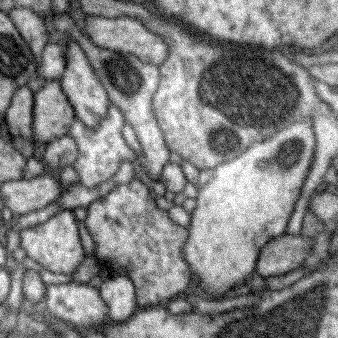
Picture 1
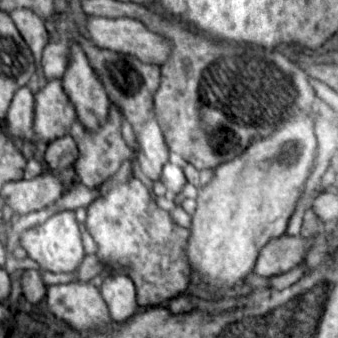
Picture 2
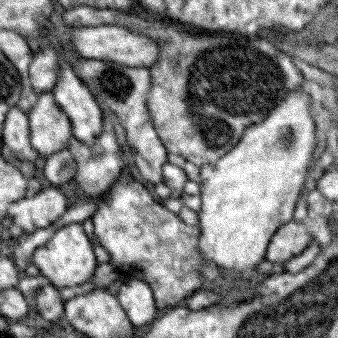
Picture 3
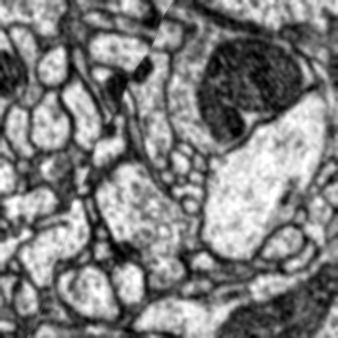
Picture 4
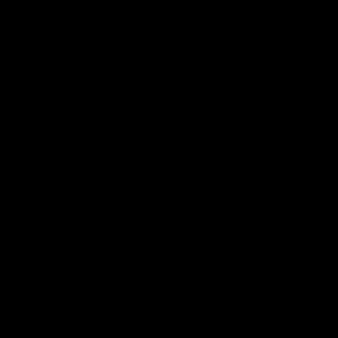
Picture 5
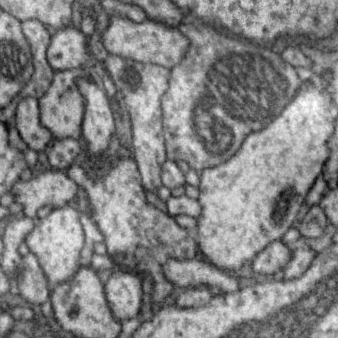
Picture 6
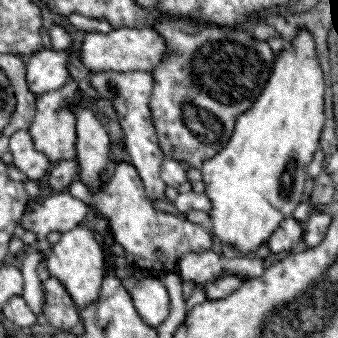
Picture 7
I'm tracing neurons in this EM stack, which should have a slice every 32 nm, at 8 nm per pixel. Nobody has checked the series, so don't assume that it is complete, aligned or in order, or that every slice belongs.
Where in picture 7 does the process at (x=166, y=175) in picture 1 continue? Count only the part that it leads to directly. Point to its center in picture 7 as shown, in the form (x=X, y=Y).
(x=173, y=174)

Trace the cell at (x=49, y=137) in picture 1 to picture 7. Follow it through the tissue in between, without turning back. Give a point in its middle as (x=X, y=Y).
(x=53, y=131)

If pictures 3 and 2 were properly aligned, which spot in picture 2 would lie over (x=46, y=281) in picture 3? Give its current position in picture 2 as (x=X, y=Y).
(x=33, y=264)

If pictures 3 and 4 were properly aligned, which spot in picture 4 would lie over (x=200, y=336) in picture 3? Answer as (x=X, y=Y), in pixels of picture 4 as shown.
(x=185, y=325)

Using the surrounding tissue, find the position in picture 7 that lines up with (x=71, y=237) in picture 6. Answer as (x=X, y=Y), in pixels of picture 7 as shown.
(x=88, y=256)

